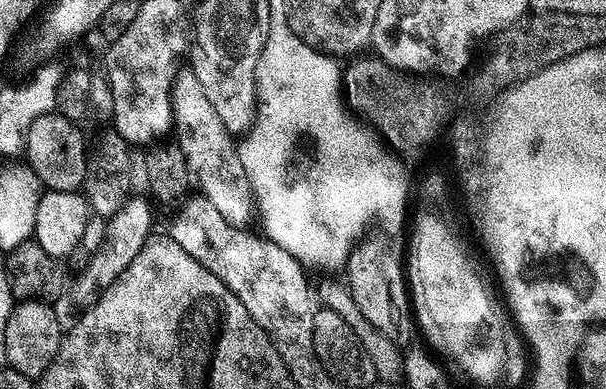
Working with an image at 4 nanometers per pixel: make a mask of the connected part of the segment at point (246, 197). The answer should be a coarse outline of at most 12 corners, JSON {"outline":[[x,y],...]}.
{"outline":[[194,72],[175,82],[173,130],[209,208],[255,220],[235,138]]}

